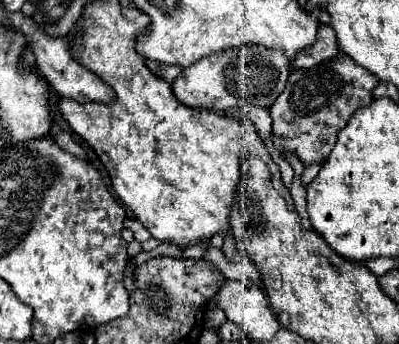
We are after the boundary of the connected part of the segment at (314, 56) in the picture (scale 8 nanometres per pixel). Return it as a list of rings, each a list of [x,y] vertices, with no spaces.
[[[319,25],[317,41],[313,45],[305,47],[303,51],[299,51],[299,55],[295,55],[291,65],[293,67],[313,67],[313,65],[319,65],[327,59],[333,59],[337,53],[339,51],[335,47],[333,29],[329,25]]]

